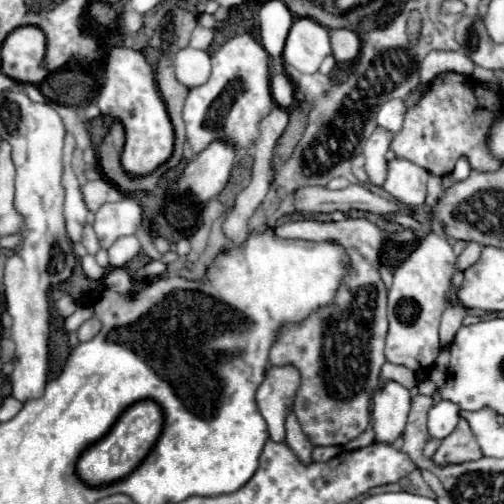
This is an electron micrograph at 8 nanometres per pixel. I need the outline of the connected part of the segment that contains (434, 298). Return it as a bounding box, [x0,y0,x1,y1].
[385,231,457,375]

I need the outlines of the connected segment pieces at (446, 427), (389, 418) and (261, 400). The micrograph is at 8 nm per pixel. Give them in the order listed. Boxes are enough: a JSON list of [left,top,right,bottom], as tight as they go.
[[427,401,461,439],[373,381,411,443],[257,365,299,441]]

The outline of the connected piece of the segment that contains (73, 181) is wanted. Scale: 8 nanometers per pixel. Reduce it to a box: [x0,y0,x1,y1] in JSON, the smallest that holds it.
[63,157,87,241]

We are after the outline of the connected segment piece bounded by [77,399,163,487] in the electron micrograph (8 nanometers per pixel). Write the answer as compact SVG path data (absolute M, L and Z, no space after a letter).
M147 399L131 405L129 409L125 409L125 413L101 441L93 443L87 451L83 451L83 455L77 461L77 475L81 477L81 481L93 487L109 485L113 481L127 477L151 451L161 433L161 427L163 427L163 413L155 401Z

